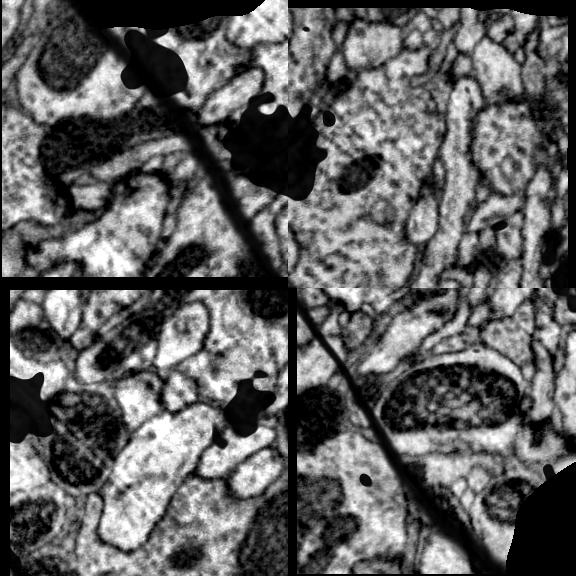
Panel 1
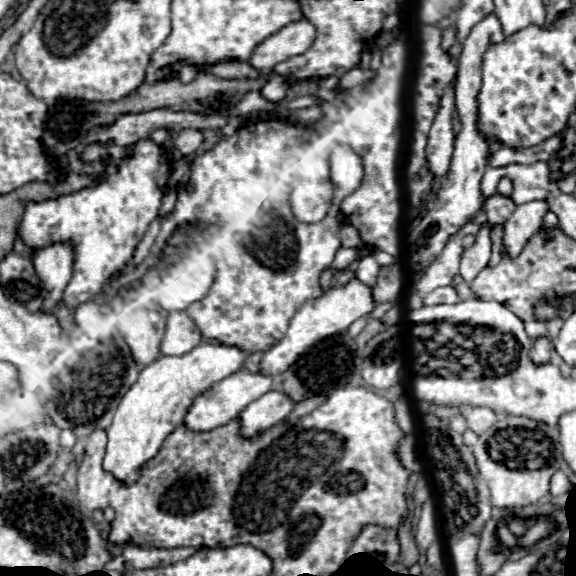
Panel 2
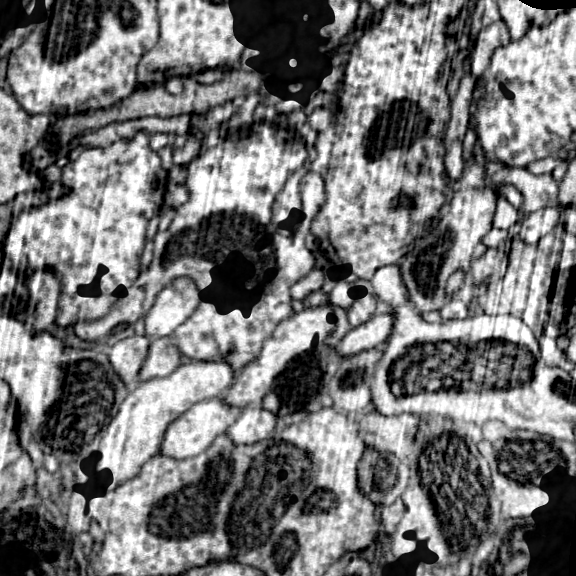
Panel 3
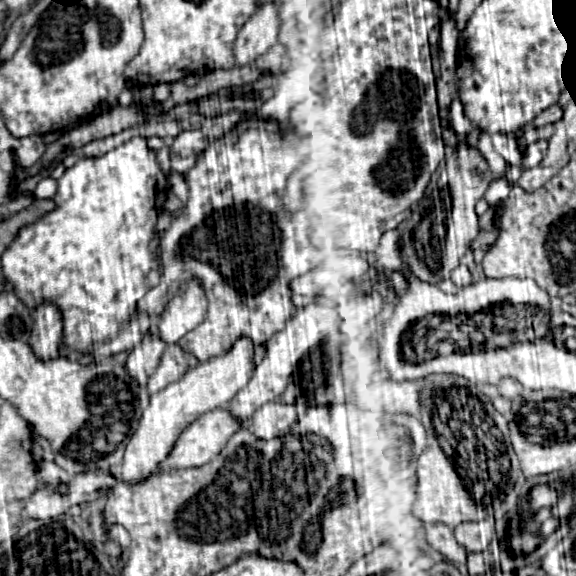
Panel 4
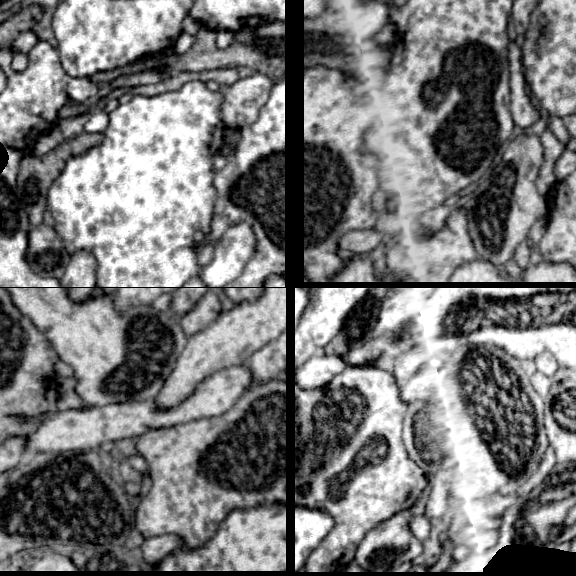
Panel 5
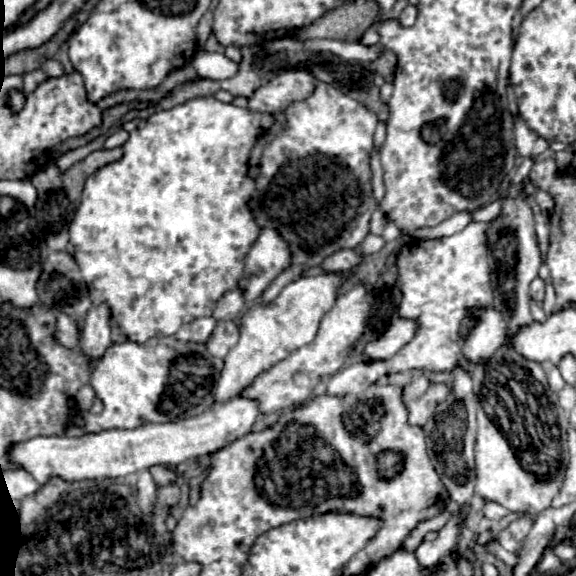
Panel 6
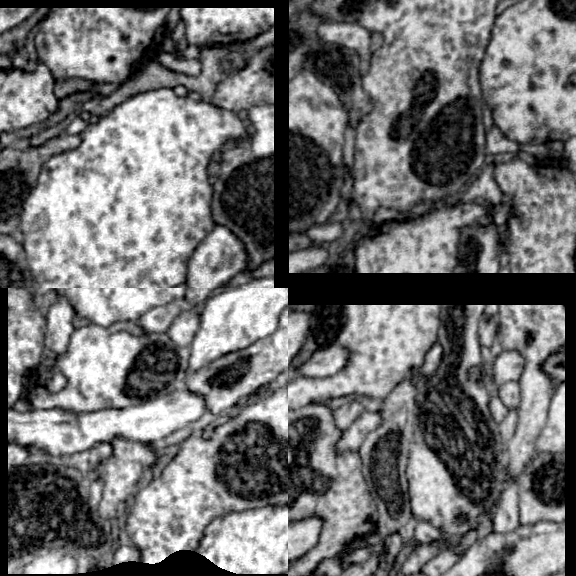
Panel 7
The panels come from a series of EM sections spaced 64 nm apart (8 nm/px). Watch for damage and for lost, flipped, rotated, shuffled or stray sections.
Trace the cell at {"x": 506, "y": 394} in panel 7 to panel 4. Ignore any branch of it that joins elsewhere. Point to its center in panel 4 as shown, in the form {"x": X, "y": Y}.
{"x": 511, "y": 388}

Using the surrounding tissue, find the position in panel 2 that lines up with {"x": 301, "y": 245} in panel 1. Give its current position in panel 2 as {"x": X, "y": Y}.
{"x": 367, "y": 172}

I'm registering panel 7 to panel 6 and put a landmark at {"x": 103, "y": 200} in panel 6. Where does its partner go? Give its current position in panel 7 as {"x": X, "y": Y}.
{"x": 57, "y": 190}

